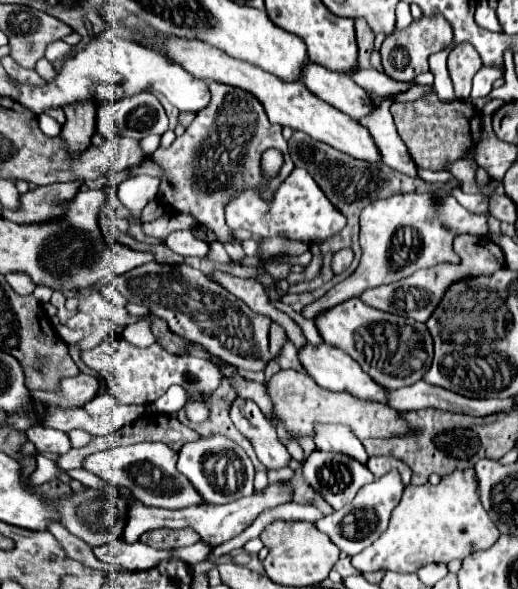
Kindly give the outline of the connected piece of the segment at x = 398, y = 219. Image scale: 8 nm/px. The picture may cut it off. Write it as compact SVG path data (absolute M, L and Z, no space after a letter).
M403 193L393 195L389 199L379 199L377 203L369 203L369 207L361 213L361 249L363 257L359 267L351 277L335 285L321 299L303 307L301 315L305 319L315 319L323 311L337 307L353 297L359 297L363 291L395 283L413 275L419 269L435 267L439 263L459 263L451 243L453 237L463 231L469 235L487 235L487 219L485 215L471 215L465 207L461 207L453 195L435 197L433 193Z

